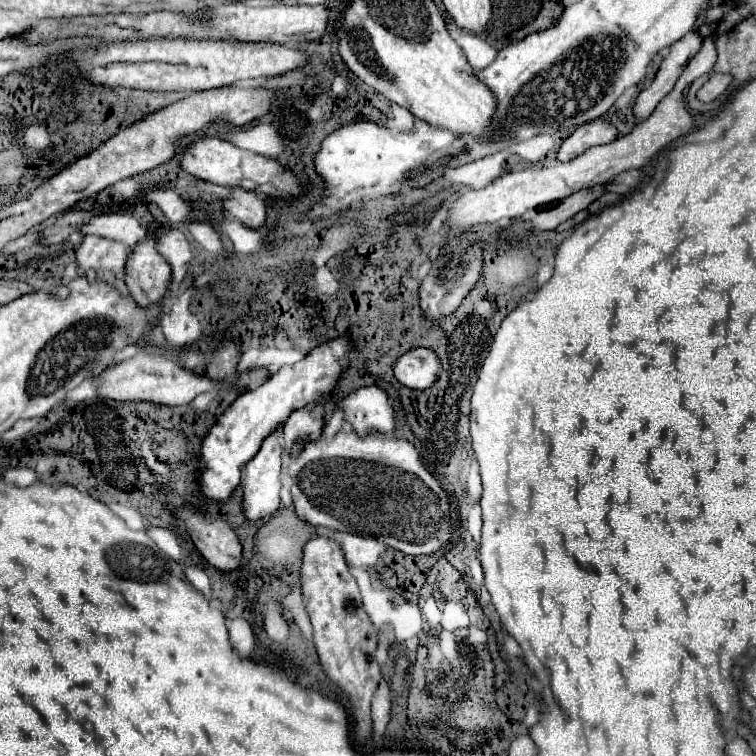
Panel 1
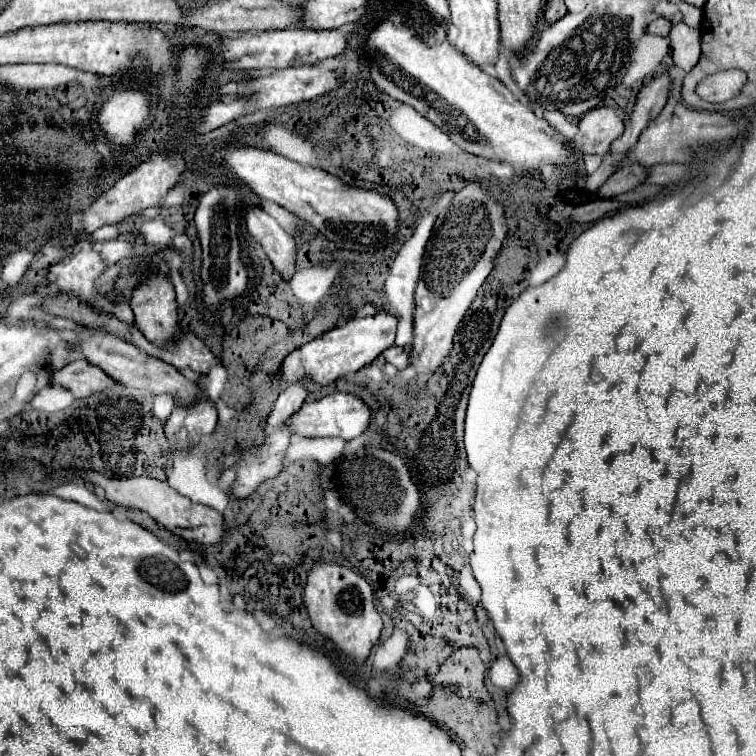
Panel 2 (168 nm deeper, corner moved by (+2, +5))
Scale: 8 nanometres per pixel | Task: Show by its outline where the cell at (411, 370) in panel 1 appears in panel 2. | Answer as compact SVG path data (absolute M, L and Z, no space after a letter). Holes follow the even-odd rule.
M392 346L392 348L384 350L382 354L384 354L386 362L394 364L398 370L408 368L408 364L410 364L410 346Z

